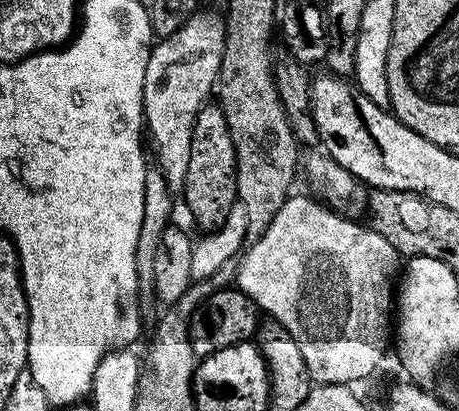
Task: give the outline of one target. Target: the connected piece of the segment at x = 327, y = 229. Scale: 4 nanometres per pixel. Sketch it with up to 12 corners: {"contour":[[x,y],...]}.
{"contour":[[287,197],[236,285],[350,385],[392,335],[392,243]]}

